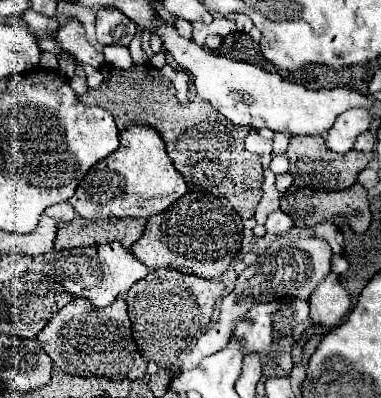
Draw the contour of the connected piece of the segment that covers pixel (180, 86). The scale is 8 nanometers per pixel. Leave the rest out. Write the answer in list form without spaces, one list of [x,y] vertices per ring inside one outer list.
[[[165,64],[165,66],[161,68],[161,72],[163,72],[163,76],[167,76],[167,78],[173,82],[173,86],[176,88],[176,97],[179,104],[187,104],[190,80],[187,72],[183,72],[183,70],[175,70],[175,68],[171,68],[169,64]]]

